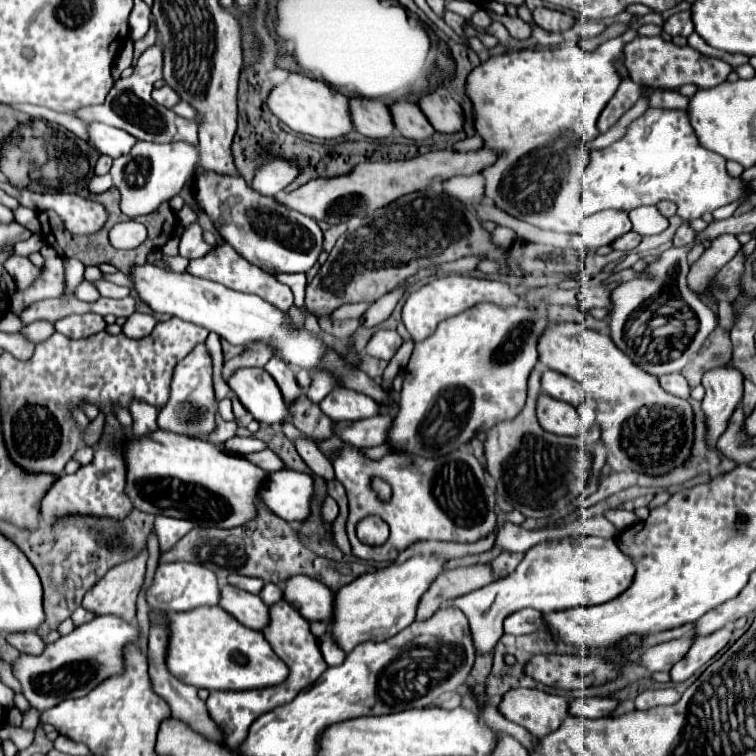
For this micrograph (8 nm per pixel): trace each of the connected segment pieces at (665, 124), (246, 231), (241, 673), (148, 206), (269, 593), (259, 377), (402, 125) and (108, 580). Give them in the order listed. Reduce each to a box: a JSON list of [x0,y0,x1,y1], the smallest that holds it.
[[583,107,743,219],[195,173,323,273],[167,607,289,691],[111,141,199,219],[259,583,283,605],[227,369,291,425],[391,101,435,141],[83,549,147,621]]

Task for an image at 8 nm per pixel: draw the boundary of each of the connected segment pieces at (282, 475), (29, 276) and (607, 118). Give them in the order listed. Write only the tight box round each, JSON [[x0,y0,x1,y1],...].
[[259,469,315,523],[3,255,41,291],[597,77,643,133]]

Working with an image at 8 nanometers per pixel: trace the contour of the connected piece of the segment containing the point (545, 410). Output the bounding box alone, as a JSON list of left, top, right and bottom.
[537,395,579,435]

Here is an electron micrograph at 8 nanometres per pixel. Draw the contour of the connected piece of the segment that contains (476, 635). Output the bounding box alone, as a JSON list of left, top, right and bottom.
[449,537,633,655]

